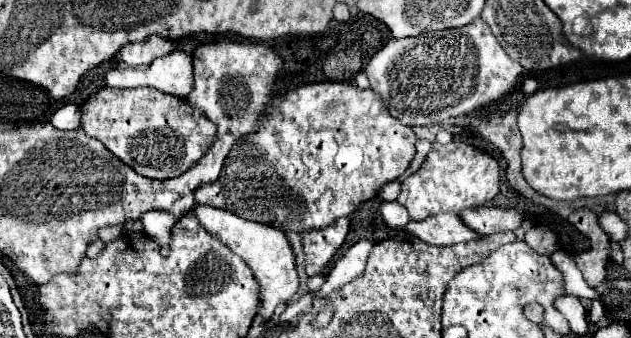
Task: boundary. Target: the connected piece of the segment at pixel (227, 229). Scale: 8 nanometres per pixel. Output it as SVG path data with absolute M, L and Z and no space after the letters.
M195 205L193 207L199 223L223 241L235 255L239 255L253 271L253 277L259 283L259 313L261 317L271 319L273 311L279 303L287 303L299 289L299 275L295 269L295 255L285 233L273 225L261 225L255 221L245 221L229 211L211 207L211 205Z

